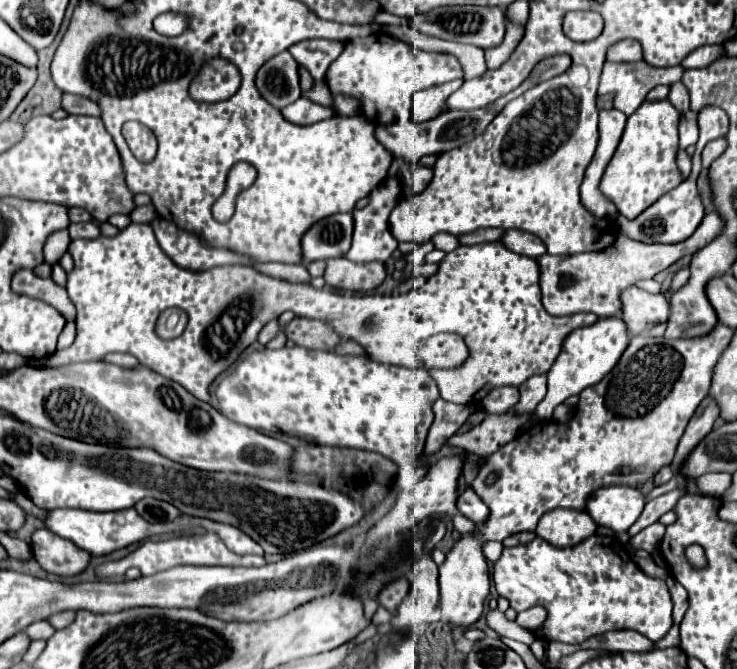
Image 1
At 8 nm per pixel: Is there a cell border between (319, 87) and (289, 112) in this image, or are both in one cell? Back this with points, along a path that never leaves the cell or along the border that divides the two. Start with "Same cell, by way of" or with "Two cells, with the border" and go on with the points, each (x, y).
Two cells, with the border (303, 95), (306, 98), (312, 100), (312, 102), (316, 102), (316, 104), (321, 104), (322, 106), (327, 106), (328, 108), (333, 109)

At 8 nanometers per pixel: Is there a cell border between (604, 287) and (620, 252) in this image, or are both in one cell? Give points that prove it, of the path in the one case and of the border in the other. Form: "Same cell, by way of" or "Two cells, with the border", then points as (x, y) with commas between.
Same cell, by way of (613, 270)

